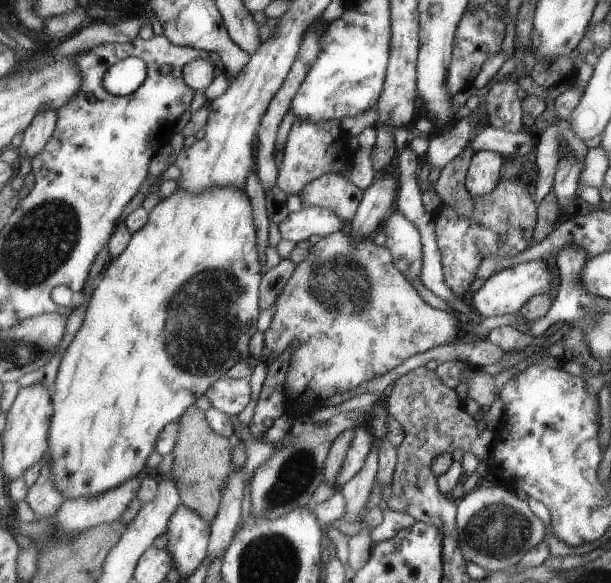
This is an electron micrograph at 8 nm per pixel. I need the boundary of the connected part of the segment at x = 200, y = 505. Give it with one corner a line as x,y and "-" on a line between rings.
190,405
176,421
175,443
169,451
173,456
169,474
178,490
180,501
197,512
203,520
212,521
220,507
225,479
232,469
230,443
228,438
222,437
209,426
204,411
194,405

